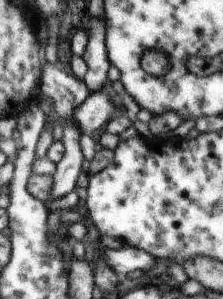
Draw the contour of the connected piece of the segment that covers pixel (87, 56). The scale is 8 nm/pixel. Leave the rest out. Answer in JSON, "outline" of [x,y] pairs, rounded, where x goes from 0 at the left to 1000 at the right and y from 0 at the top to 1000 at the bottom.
{"outline":[[[408,60],[390,94],[395,144],[381,181],[368,187],[395,221],[372,271],[408,311],[448,308],[471,288],[480,241],[498,227],[471,147],[475,77],[466,67],[471,60],[453,70]]]}

